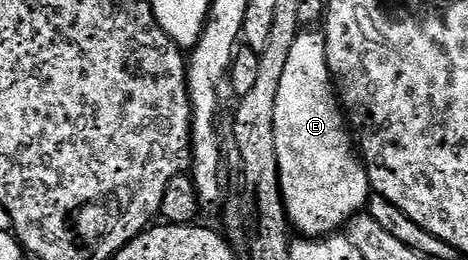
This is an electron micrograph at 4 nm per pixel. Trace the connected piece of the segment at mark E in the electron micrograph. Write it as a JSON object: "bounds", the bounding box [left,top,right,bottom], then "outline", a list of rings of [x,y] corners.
{"bounds":[274,31,370,239],"outline":[[[301,31],[286,59],[286,71],[278,87],[278,103],[274,107],[274,143],[280,172],[280,190],[288,223],[301,238],[319,239],[343,230],[353,217],[367,206],[370,196],[368,170],[354,148],[354,137],[337,96],[331,72],[327,67],[325,34]]]}

